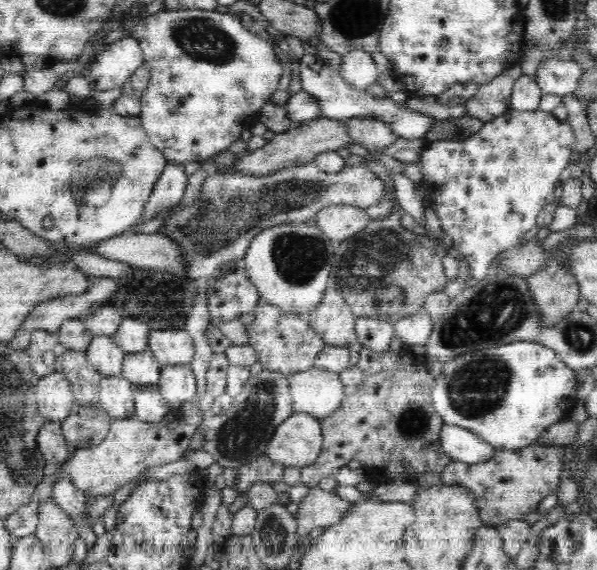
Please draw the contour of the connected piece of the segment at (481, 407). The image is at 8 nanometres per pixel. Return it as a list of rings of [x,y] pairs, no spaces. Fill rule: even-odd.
[[[518,341],[510,344],[503,344],[496,348],[489,348],[488,350],[477,350],[463,355],[457,355],[453,360],[448,361],[442,368],[442,374],[435,379],[433,388],[431,388],[431,399],[434,410],[443,418],[444,424],[459,426],[466,428],[468,431],[474,432],[480,436],[485,442],[488,442],[493,448],[519,450],[527,446],[535,445],[539,436],[556,422],[565,420],[567,412],[575,408],[575,404],[579,403],[577,397],[578,383],[576,380],[576,371],[571,369],[567,364],[564,364],[559,356],[551,349],[541,345],[539,342],[532,341]]]

